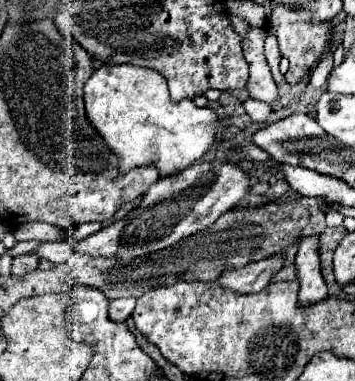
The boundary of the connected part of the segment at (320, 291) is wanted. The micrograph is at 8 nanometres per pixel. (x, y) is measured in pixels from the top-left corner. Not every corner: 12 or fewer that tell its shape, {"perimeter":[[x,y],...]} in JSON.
{"perimeter":[[306,236],[296,254],[298,304],[326,298],[318,236]]}

